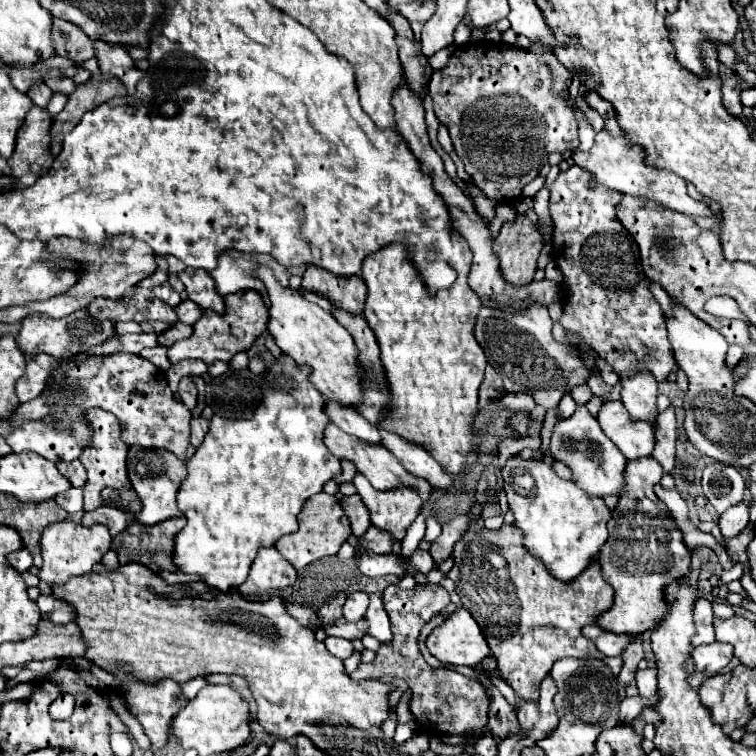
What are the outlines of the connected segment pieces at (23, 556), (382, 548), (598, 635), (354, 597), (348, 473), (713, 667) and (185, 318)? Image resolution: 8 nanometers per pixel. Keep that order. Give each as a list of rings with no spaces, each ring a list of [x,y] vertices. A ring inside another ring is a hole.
[[[21,549],[21,551],[9,555],[9,563],[11,563],[13,569],[17,569],[19,573],[23,573],[23,571],[27,571],[27,569],[33,565],[33,559],[31,559],[31,555],[27,553],[27,549]]]
[[[369,527],[369,531],[359,537],[359,549],[361,551],[373,551],[373,553],[391,553],[391,545],[393,539],[389,537],[389,533],[381,533],[375,527]]]
[[[589,625],[583,629],[583,633],[597,645],[597,649],[601,653],[605,653],[607,657],[615,657],[621,655],[623,649],[635,639],[635,635],[615,635],[609,633],[605,629],[601,629],[599,625]]]
[[[351,593],[343,605],[343,617],[347,621],[359,621],[363,619],[367,605],[369,605],[367,593]]]
[[[341,461],[341,467],[343,467],[343,475],[341,477],[335,477],[337,483],[353,483],[353,477],[357,473],[355,465],[349,463],[349,461]]]
[[[709,643],[693,649],[693,659],[697,665],[697,673],[691,675],[691,685],[699,687],[705,679],[703,673],[721,673],[721,669],[733,659],[733,649],[729,643]]]
[[[185,299],[185,301],[181,301],[181,303],[175,307],[175,313],[177,313],[177,317],[179,317],[181,323],[193,325],[193,323],[201,317],[203,309],[201,309],[199,305],[195,305],[191,299]]]

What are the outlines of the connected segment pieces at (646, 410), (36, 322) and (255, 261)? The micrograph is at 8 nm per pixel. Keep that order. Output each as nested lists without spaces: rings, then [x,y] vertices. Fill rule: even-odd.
[[[639,369],[635,377],[623,377],[621,379],[621,401],[635,419],[651,421],[651,417],[657,413],[655,377],[651,377],[647,369]]]
[[[79,309],[67,317],[61,317],[59,321],[55,321],[53,317],[39,317],[39,313],[33,313],[31,317],[27,317],[23,321],[23,327],[17,335],[17,343],[19,343],[19,349],[27,357],[47,353],[55,359],[67,359],[67,357],[75,357],[79,353],[87,353],[89,347],[101,345],[113,333],[115,333],[113,321],[99,321],[99,319],[91,317],[87,309]]]
[[[227,251],[221,259],[219,259],[219,269],[215,269],[215,273],[211,273],[211,277],[215,279],[217,291],[223,295],[235,293],[239,289],[255,289],[263,295],[263,301],[269,309],[269,301],[267,301],[267,289],[265,285],[259,281],[259,277],[255,277],[255,269],[259,265],[269,265],[271,271],[275,273],[277,281],[287,287],[289,285],[289,273],[283,265],[279,265],[271,255],[245,255],[239,251]]]

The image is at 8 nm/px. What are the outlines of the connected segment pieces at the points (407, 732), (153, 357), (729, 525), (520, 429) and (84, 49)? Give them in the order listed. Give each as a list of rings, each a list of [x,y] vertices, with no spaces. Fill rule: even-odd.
[[[410,721],[405,724],[398,723],[395,734],[393,736],[393,741],[395,741],[395,744],[399,746],[404,744],[409,738],[412,737],[413,733],[416,730],[416,726],[418,730],[419,725],[415,721]]]
[[[157,345],[153,349],[143,349],[143,353],[145,353],[145,359],[151,361],[153,365],[157,365],[161,371],[167,371],[171,367],[171,361],[167,359],[167,349],[161,347],[161,345]]]
[[[743,501],[743,503],[737,503],[735,507],[727,509],[721,519],[719,519],[719,529],[723,533],[725,539],[731,539],[731,537],[737,537],[749,523],[749,505]]]
[[[519,411],[519,413],[515,413],[511,419],[509,419],[509,423],[511,423],[511,427],[517,431],[517,433],[521,433],[521,435],[529,435],[529,423],[531,423],[531,419],[529,419],[529,413],[527,411]]]
[[[53,19],[51,37],[55,43],[55,55],[73,59],[77,65],[85,63],[95,55],[93,41],[73,23],[63,19]]]

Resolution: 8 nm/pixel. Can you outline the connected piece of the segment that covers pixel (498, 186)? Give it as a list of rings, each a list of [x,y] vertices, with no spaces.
[[[477,41],[477,43],[465,43],[465,45],[459,45],[455,47],[455,51],[451,53],[447,65],[441,69],[441,71],[433,71],[431,75],[431,81],[429,81],[429,89],[431,89],[431,97],[433,97],[433,103],[435,103],[435,115],[437,119],[447,125],[449,129],[449,135],[451,135],[451,141],[453,141],[453,147],[455,147],[455,153],[459,155],[459,159],[465,163],[465,171],[473,177],[475,185],[495,203],[511,203],[513,199],[519,199],[521,197],[521,191],[523,187],[533,181],[537,175],[539,175],[539,169],[547,163],[547,155],[553,153],[553,151],[571,151],[571,149],[577,149],[579,147],[579,137],[577,137],[577,119],[573,115],[573,111],[569,109],[567,101],[561,99],[561,97],[555,97],[551,93],[551,85],[553,85],[553,79],[551,79],[551,73],[549,69],[539,61],[539,55],[533,55],[525,49],[519,49],[515,45],[495,45],[493,41]]]

